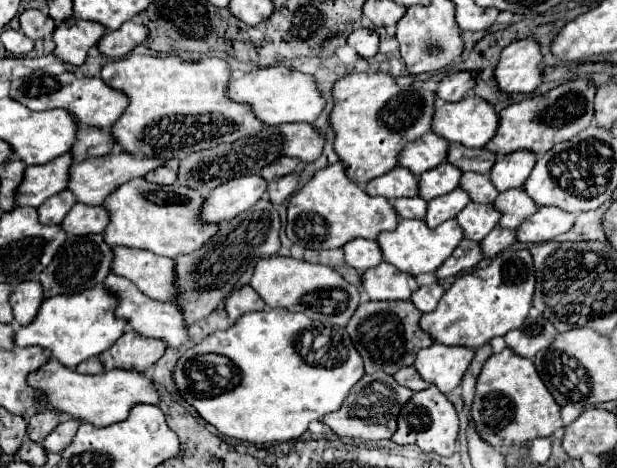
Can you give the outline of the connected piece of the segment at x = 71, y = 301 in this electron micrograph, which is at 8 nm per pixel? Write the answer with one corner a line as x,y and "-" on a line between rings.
97,284
79,294
47,298
35,320
29,326
21,326
17,330
17,346
41,346
51,350
53,358
65,366
77,366
91,356
99,356
125,334
129,322
125,318
117,318
115,308
117,296
105,290
105,284

